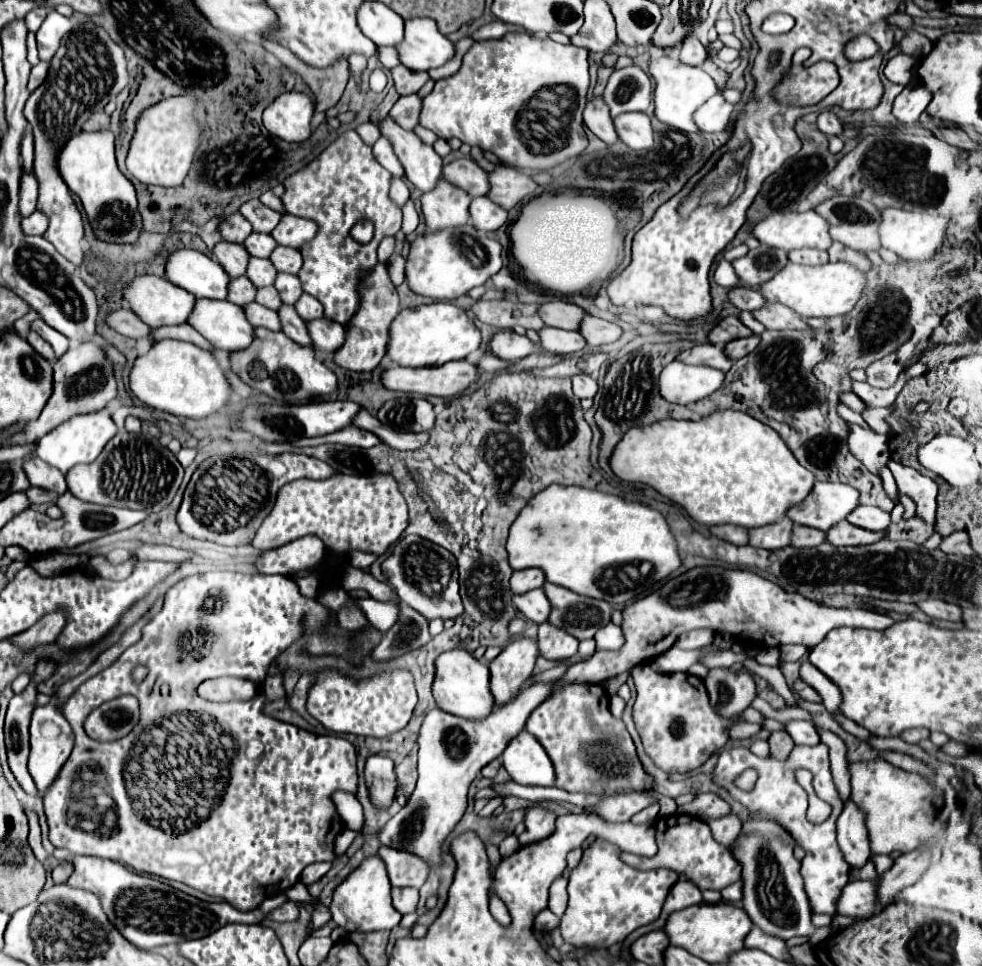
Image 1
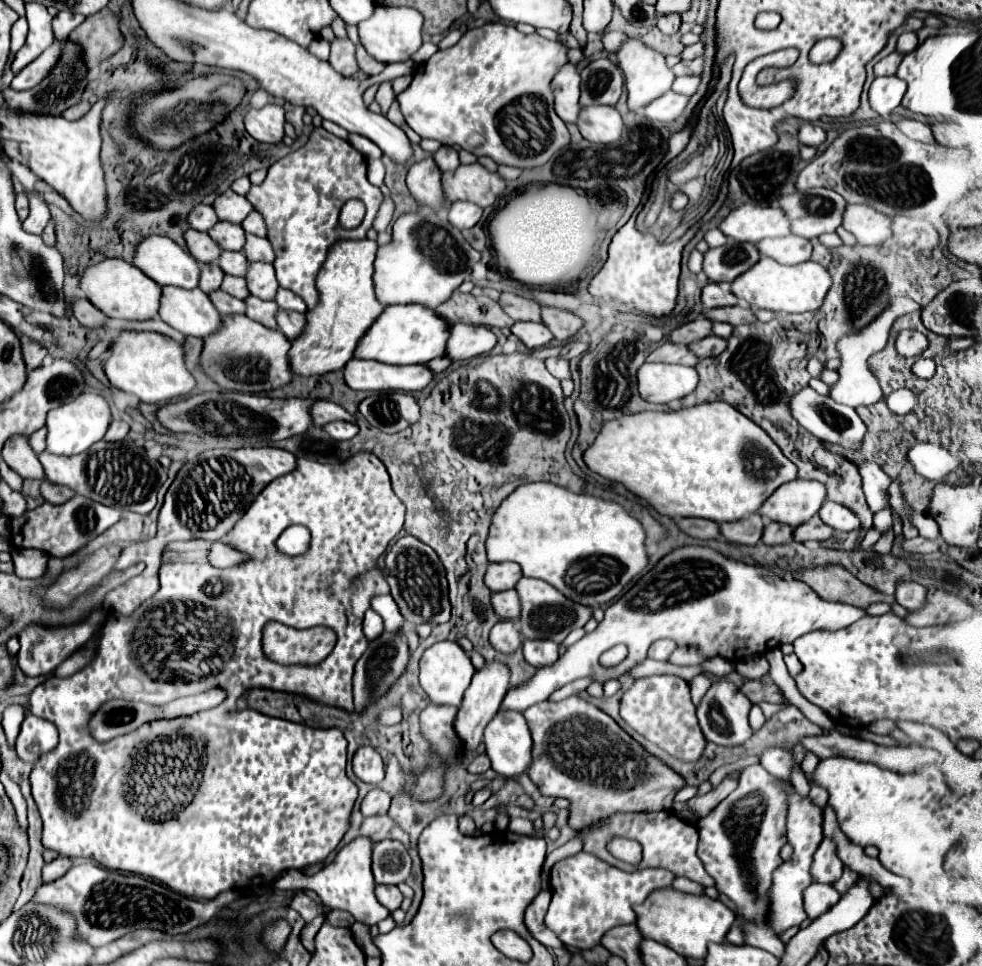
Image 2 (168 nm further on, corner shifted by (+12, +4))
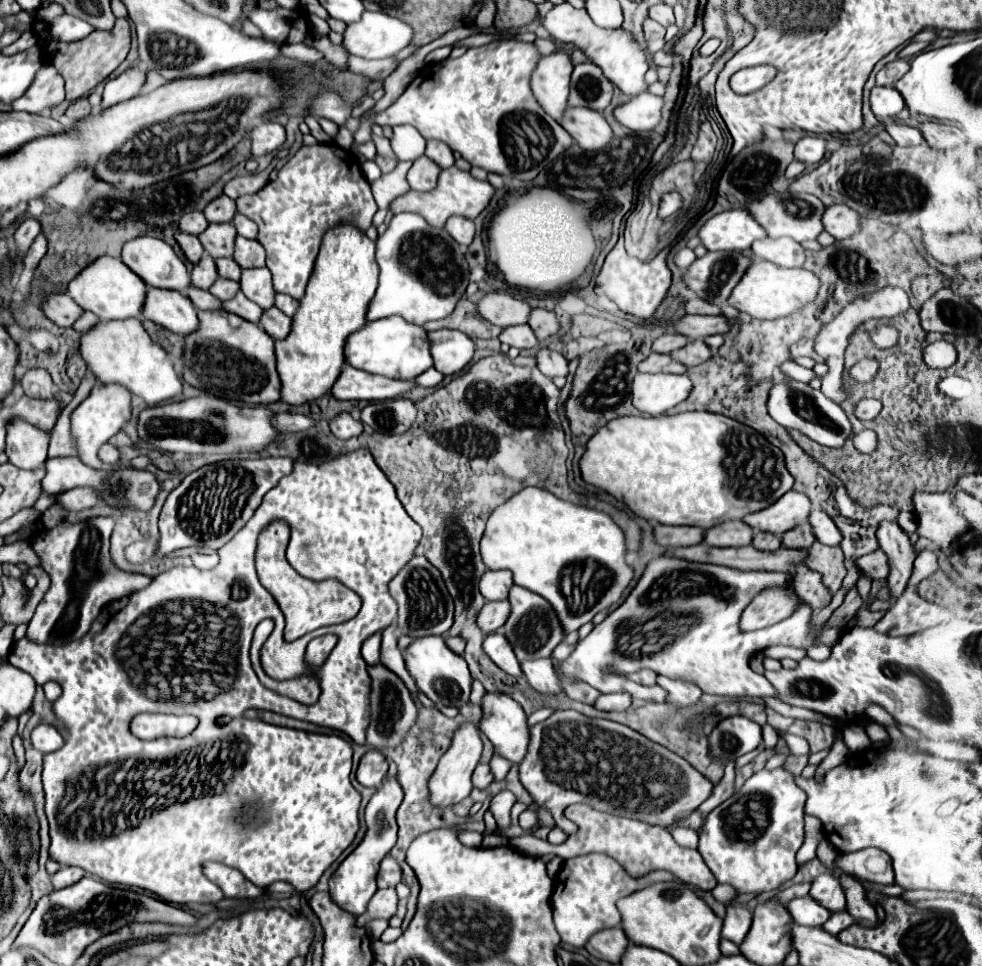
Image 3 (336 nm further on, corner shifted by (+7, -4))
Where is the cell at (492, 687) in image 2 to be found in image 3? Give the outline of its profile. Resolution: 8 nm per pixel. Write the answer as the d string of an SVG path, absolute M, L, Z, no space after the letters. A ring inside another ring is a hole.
M464 724L462 728L458 728L458 732L454 734L452 746L448 748L448 752L440 758L430 782L428 782L428 790L430 790L430 804L434 808L446 808L446 806L454 806L458 802L462 802L464 798L470 796L472 792L472 782L470 776L480 760L482 754L482 740L478 736L478 728L474 724Z

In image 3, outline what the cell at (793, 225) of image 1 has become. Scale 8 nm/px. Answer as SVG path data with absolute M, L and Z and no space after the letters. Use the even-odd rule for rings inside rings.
M726 210L726 212L720 212L720 214L712 216L698 230L698 238L700 238L700 242L706 250L744 250L744 248L750 248L754 240L766 238L766 232L760 224L756 224L756 220L748 212L744 212L744 210Z

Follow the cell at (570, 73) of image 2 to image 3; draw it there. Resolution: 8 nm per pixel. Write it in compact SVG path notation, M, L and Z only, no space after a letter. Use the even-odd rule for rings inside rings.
M564 50L542 56L540 64L536 64L536 72L532 72L532 94L554 120L560 120L568 106L570 72L572 62Z

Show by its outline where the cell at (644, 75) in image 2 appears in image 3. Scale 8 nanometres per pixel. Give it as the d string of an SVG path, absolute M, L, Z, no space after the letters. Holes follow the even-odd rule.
M562 2L560 6L554 6L548 14L546 20L542 20L542 26L552 34L554 40L564 42L564 44L572 44L576 50L584 52L586 58L596 64L598 68L602 68L604 76L618 86L626 96L638 96L646 90L646 82L644 82L644 74L648 70L648 56L642 48L638 48L636 40L632 38L630 32L626 32L624 28L616 28L616 30L606 30L600 28L592 22L592 18L588 16L588 12L584 8L576 10L572 8L568 2Z

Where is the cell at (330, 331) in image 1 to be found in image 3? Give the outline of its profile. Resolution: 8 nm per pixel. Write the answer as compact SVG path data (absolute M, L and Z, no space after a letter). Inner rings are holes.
M268 308L268 310L264 310L260 324L262 324L264 332L268 332L274 340L282 340L288 336L292 320L288 316L284 316L284 312L280 312L278 308Z

